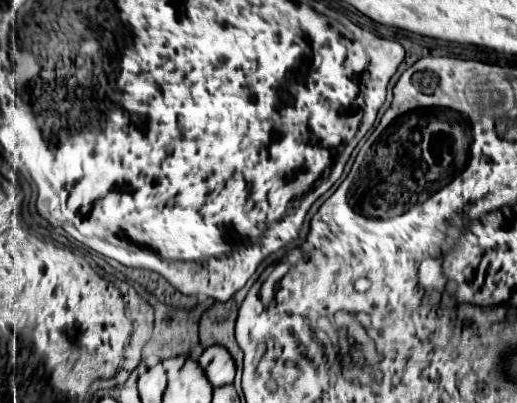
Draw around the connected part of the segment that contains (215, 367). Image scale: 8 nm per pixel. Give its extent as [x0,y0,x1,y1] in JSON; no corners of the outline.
[199,345,237,387]

